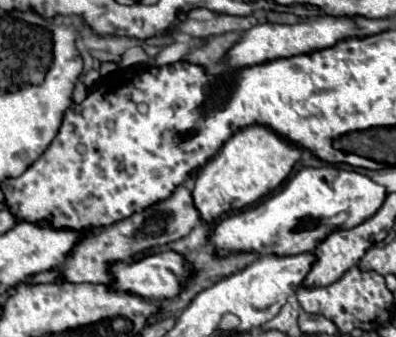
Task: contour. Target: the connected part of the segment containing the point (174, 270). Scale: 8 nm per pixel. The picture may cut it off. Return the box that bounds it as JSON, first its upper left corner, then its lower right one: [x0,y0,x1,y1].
[111,251,189,301]

